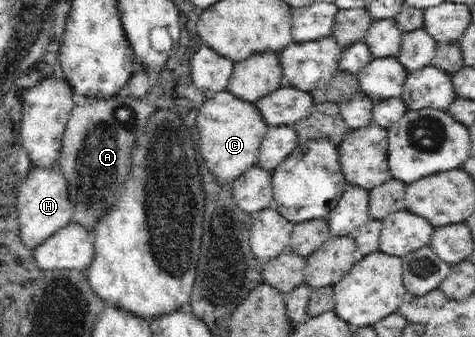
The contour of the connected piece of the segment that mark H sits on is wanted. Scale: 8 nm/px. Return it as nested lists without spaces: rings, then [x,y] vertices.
[[[57,165],[45,169],[31,169],[28,178],[20,184],[17,193],[19,237],[23,245],[36,249],[42,242],[70,223],[74,206],[70,205],[70,194],[66,179]]]

